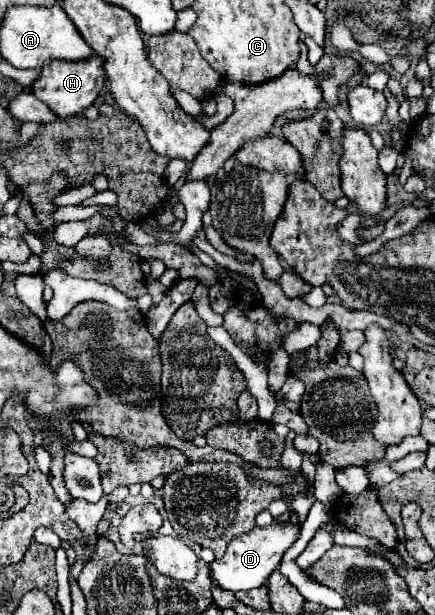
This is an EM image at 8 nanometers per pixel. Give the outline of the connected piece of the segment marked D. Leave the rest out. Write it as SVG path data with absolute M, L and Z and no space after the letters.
M289 523L289 525L271 525L267 529L259 529L253 527L249 533L243 533L239 537L235 537L229 545L227 551L221 559L215 559L209 563L209 575L211 581L225 589L225 591L249 591L255 587L265 585L267 577L277 569L283 553L295 543L295 539L299 537L299 525L297 523Z

